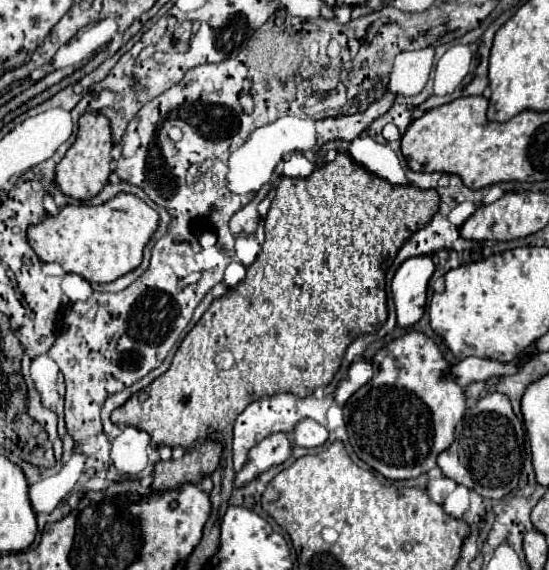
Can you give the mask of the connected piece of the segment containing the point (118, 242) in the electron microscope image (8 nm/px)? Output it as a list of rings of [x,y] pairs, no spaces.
[[[118,193],[102,205],[66,205],[58,215],[28,227],[28,243],[44,263],[60,263],[66,273],[82,275],[86,281],[108,283],[136,269],[144,245],[156,231],[158,213],[132,193]]]

